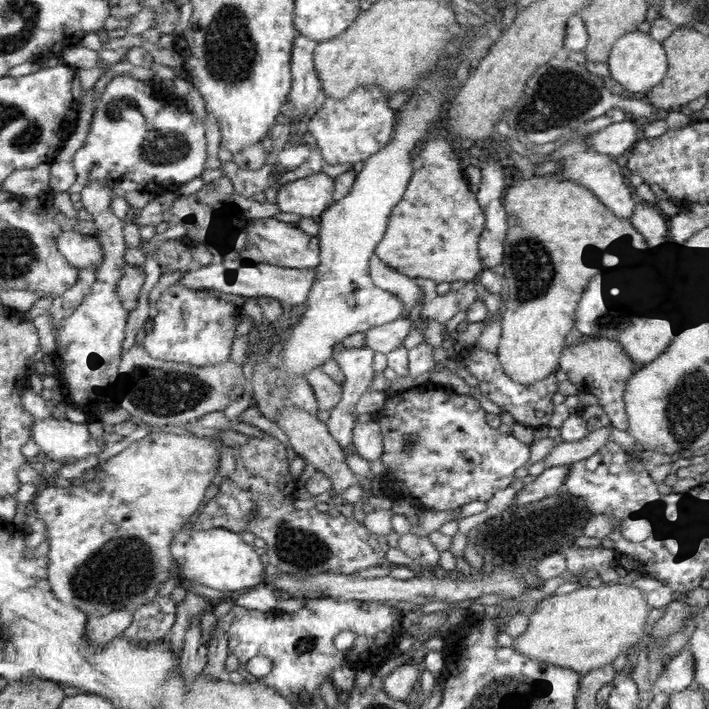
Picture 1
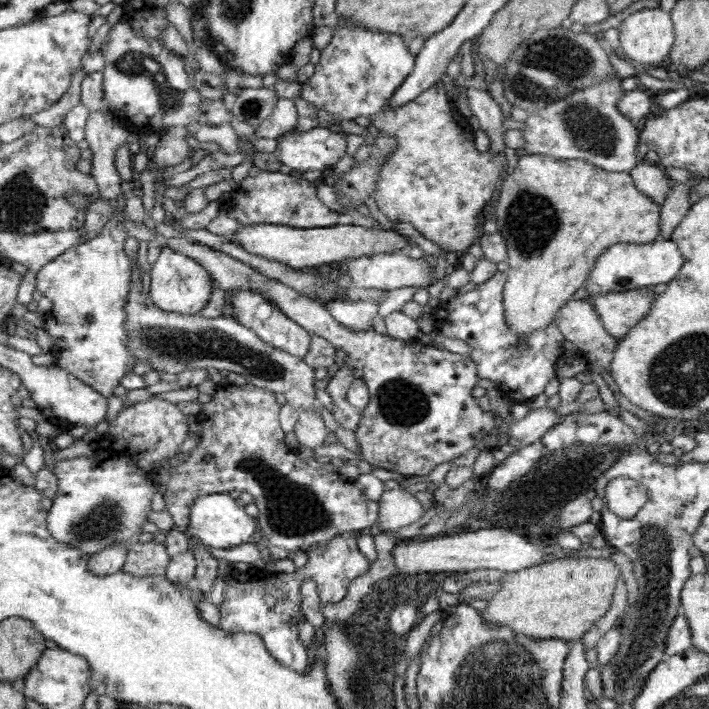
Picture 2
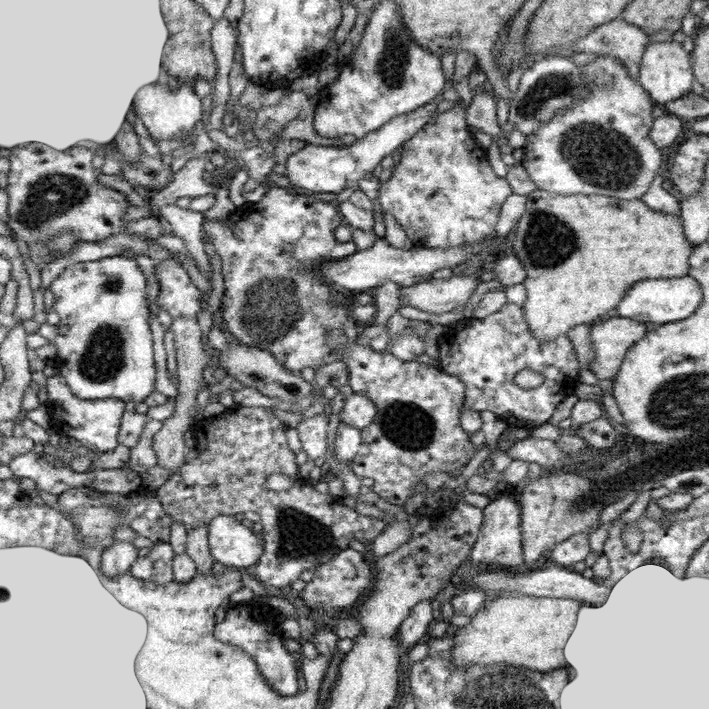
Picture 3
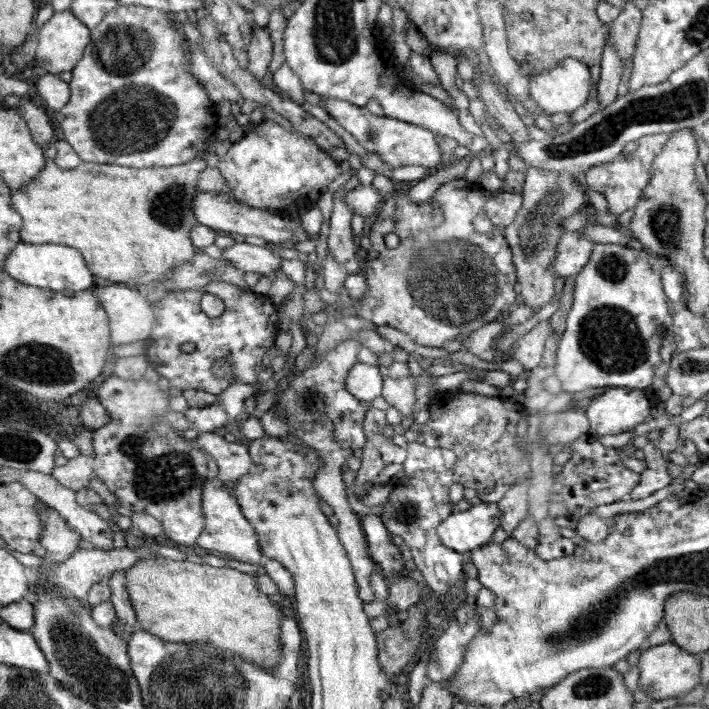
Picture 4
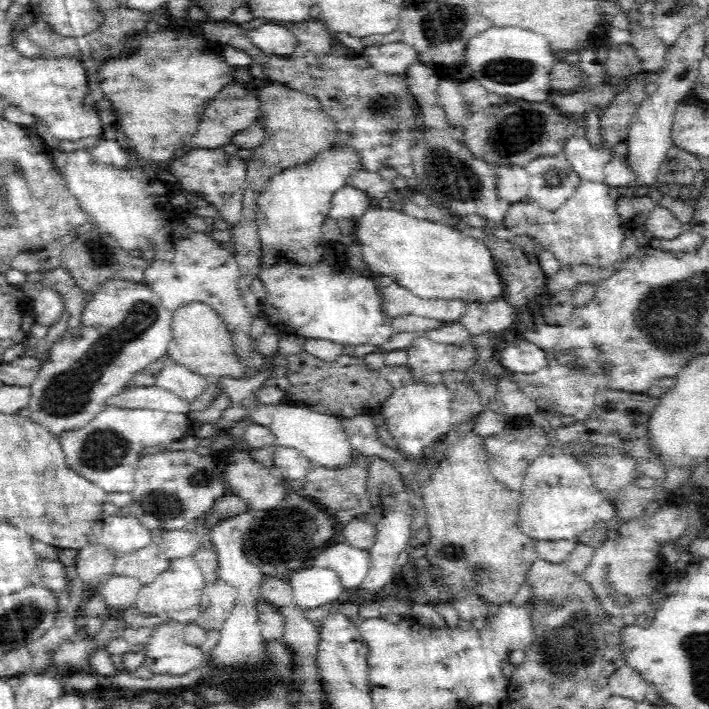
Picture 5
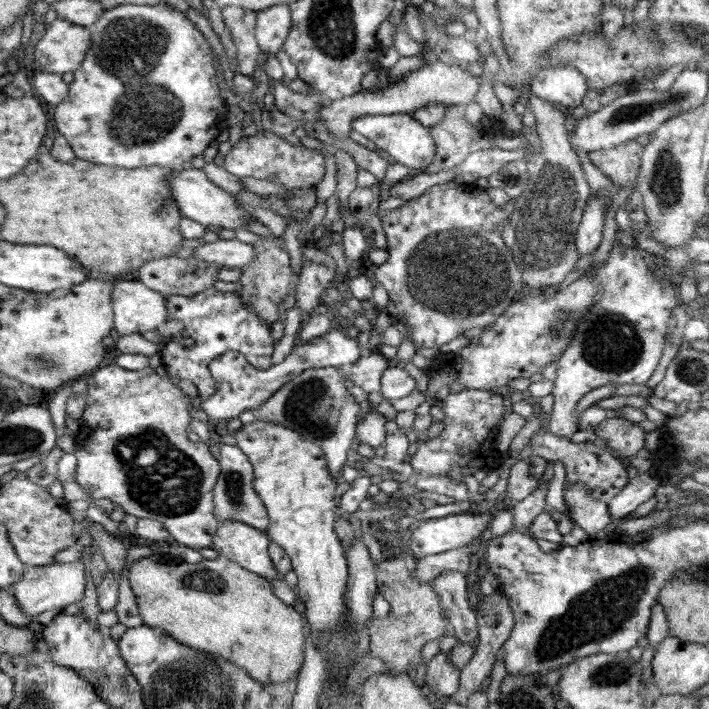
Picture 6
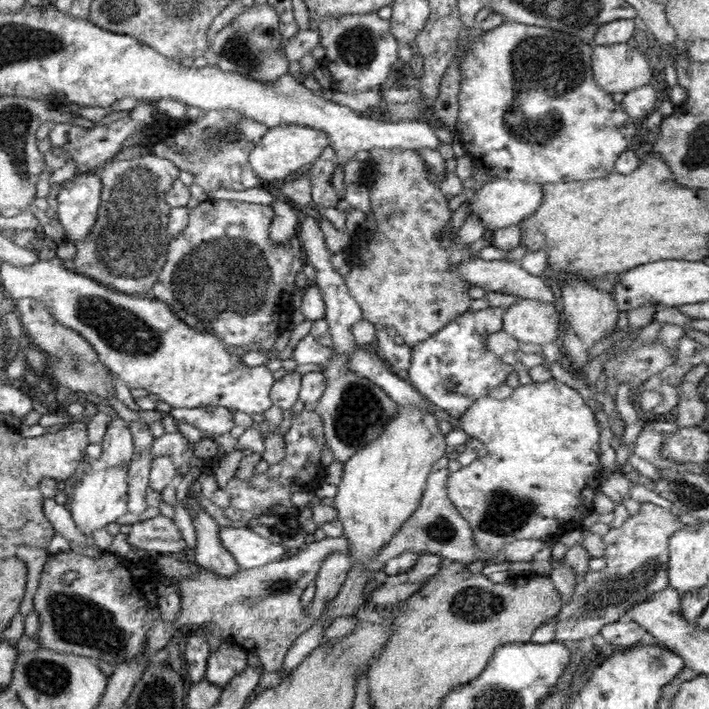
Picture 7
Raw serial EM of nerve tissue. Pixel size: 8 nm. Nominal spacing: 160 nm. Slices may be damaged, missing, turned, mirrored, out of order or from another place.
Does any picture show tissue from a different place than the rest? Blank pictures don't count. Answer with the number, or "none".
5

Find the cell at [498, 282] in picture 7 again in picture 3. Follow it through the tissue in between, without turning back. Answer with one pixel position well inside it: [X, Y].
[434, 297]

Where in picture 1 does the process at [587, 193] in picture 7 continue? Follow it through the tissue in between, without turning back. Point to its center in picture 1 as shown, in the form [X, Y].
[560, 234]

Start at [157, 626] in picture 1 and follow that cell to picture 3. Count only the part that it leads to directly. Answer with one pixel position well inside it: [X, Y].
[158, 567]

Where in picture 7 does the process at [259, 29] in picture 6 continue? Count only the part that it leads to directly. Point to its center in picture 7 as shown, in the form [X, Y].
[411, 10]

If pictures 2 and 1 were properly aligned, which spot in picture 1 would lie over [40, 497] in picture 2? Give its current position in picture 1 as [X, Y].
[48, 546]

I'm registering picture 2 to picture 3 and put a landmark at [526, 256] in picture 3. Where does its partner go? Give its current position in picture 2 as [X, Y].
[513, 227]

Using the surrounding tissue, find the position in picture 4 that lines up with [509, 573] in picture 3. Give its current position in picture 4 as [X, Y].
[202, 544]

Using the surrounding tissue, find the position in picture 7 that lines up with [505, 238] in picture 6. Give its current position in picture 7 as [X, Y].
[180, 249]

